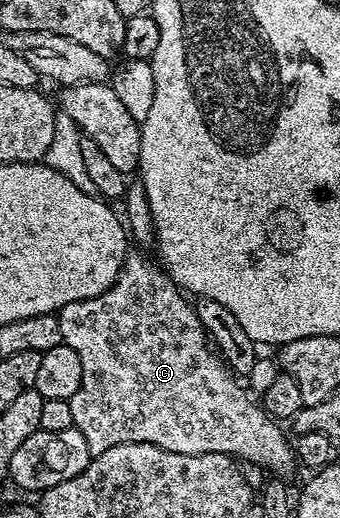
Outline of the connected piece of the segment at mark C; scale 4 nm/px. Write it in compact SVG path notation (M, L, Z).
M126 252L125 262L121 265L119 275L115 283L107 291L95 295L91 299L83 299L75 303L67 303L56 314L59 319L59 331L61 340L75 355L79 355L79 363L83 363L83 383L79 383L79 391L69 398L71 403L71 415L73 416L73 428L77 429L87 439L87 447L90 454L96 455L107 451L116 445L123 443L147 443L167 451L175 451L183 455L199 455L200 453L228 453L234 459L242 462L257 465L265 470L266 474L277 479L289 479L293 473L293 468L298 468L299 462L295 452L295 445L292 440L285 438L285 433L280 424L274 421L260 404L257 405L252 396L243 388L239 382L233 378L233 373L228 364L220 356L213 354L213 349L209 346L210 334L204 325L197 318L197 310L191 304L190 298L173 282L172 277L165 272L160 264L155 263L149 257L144 257L141 253Z

